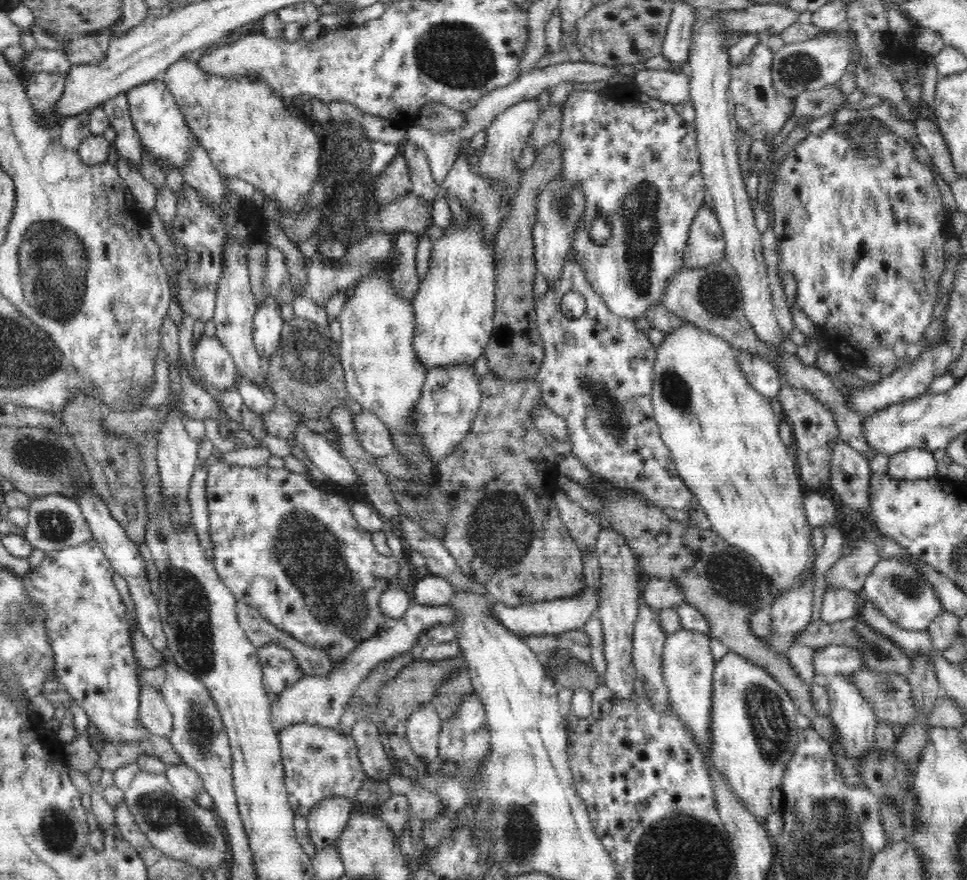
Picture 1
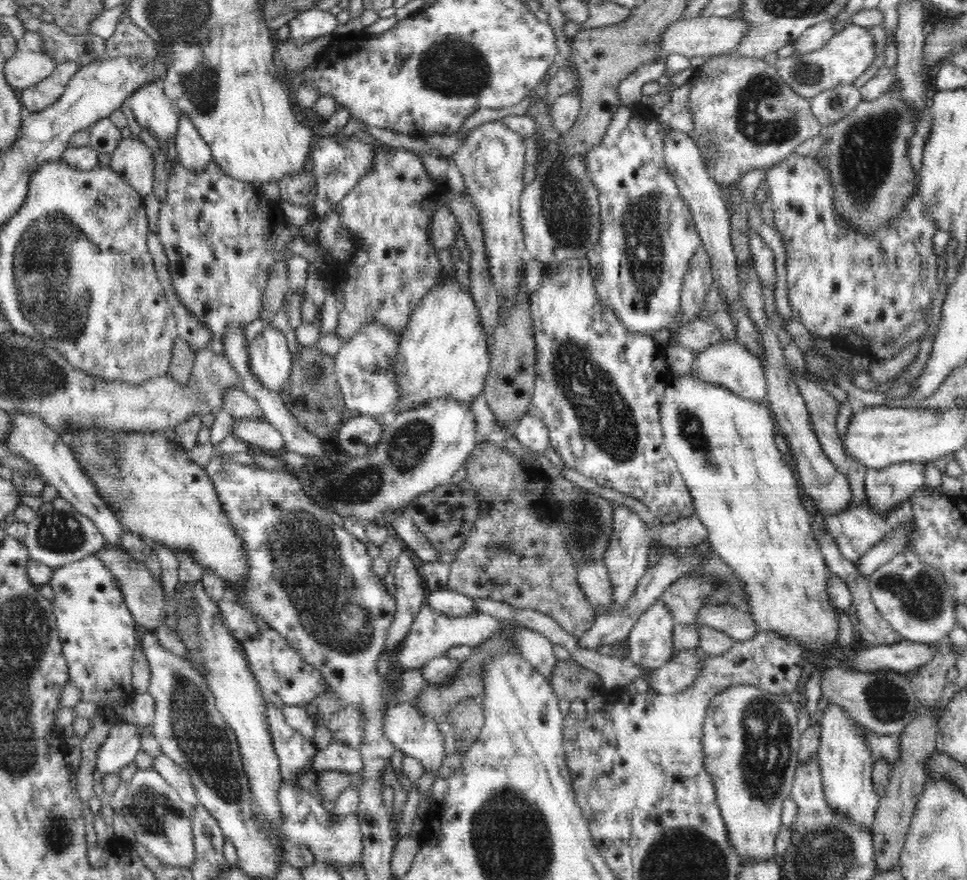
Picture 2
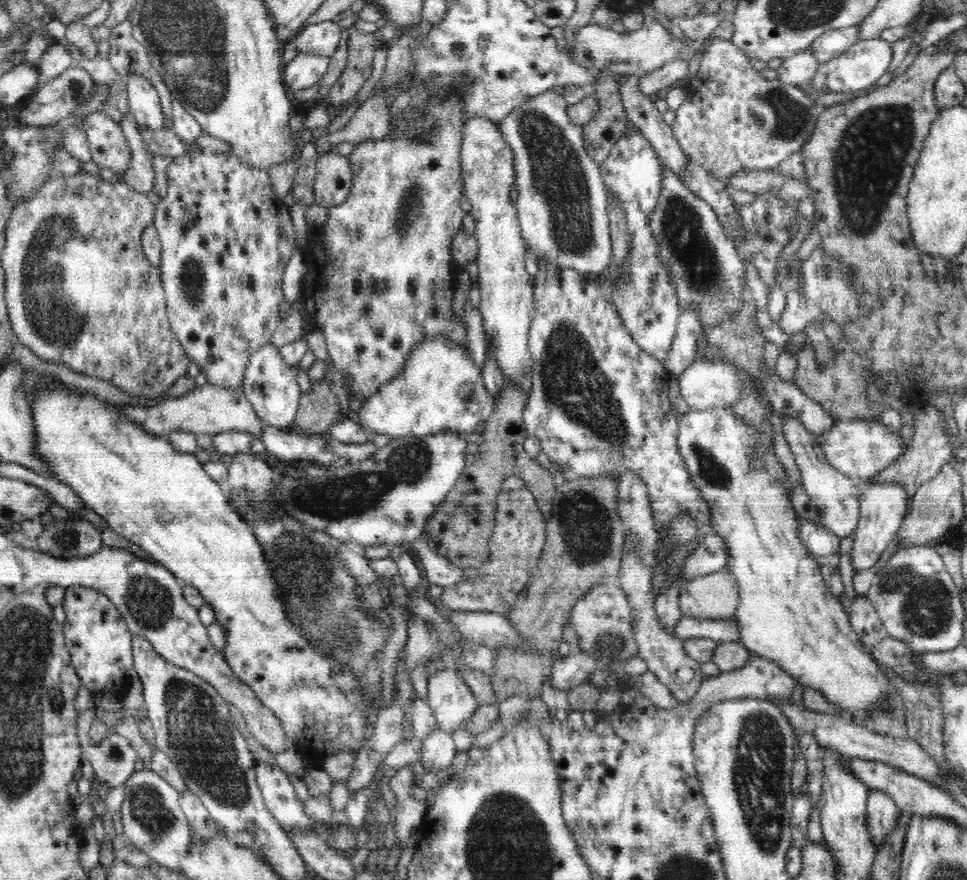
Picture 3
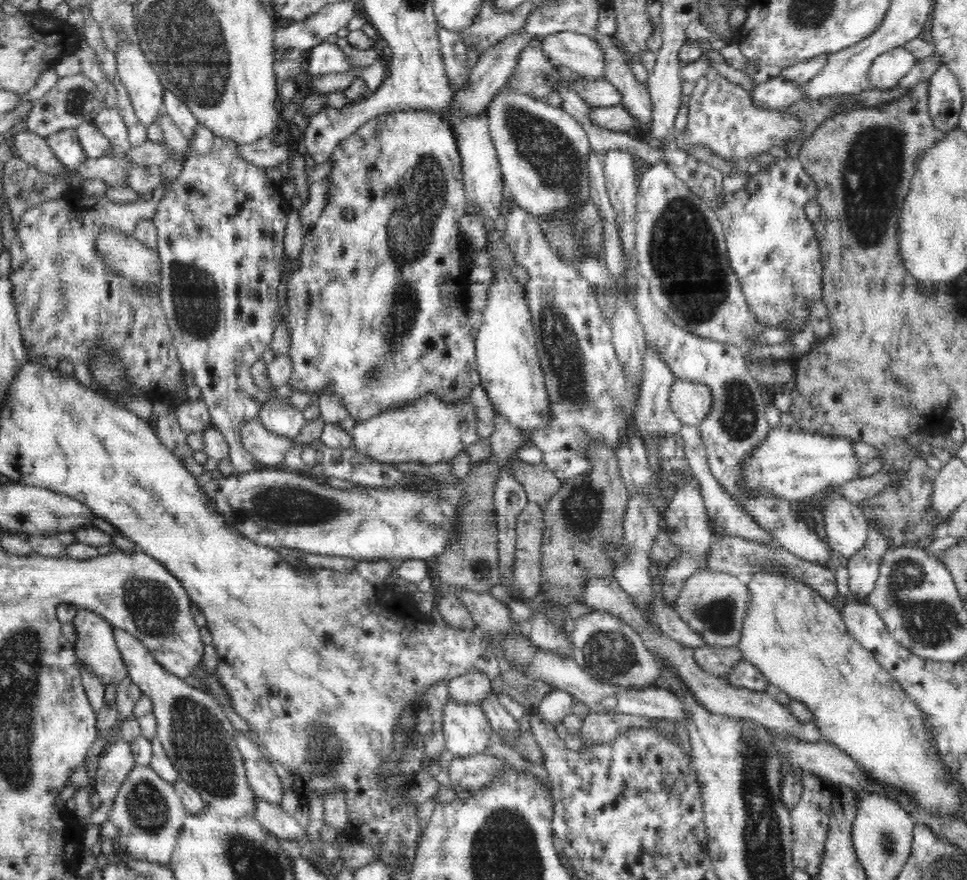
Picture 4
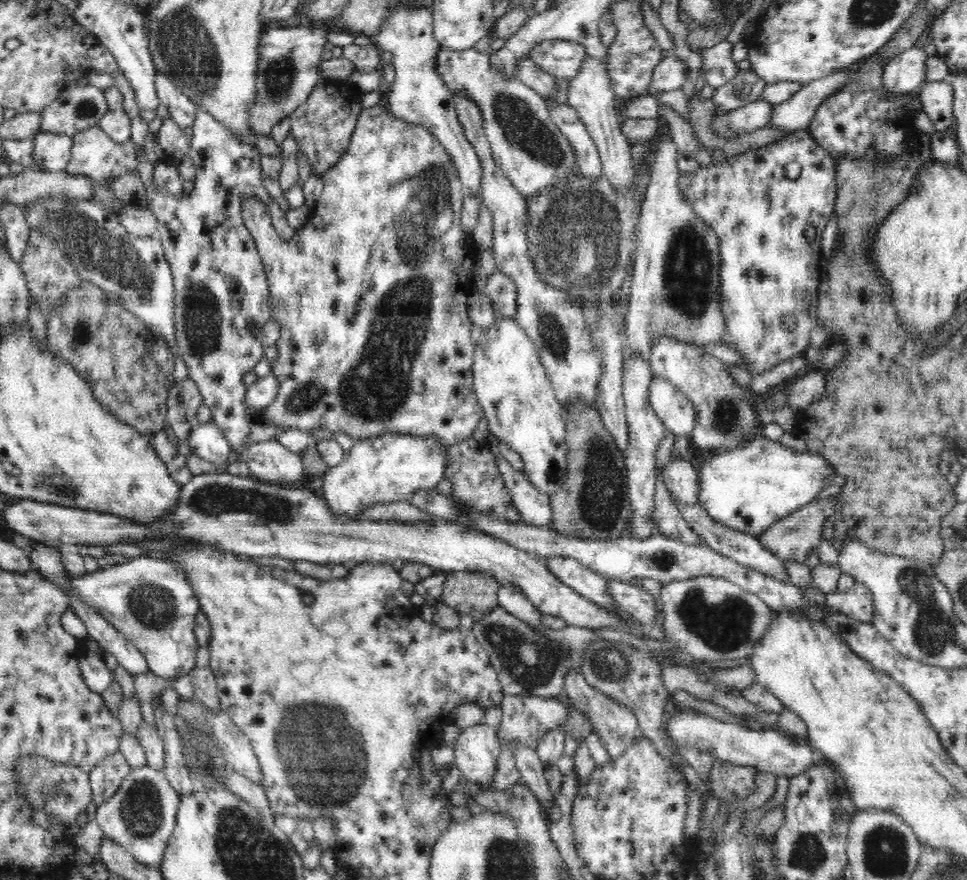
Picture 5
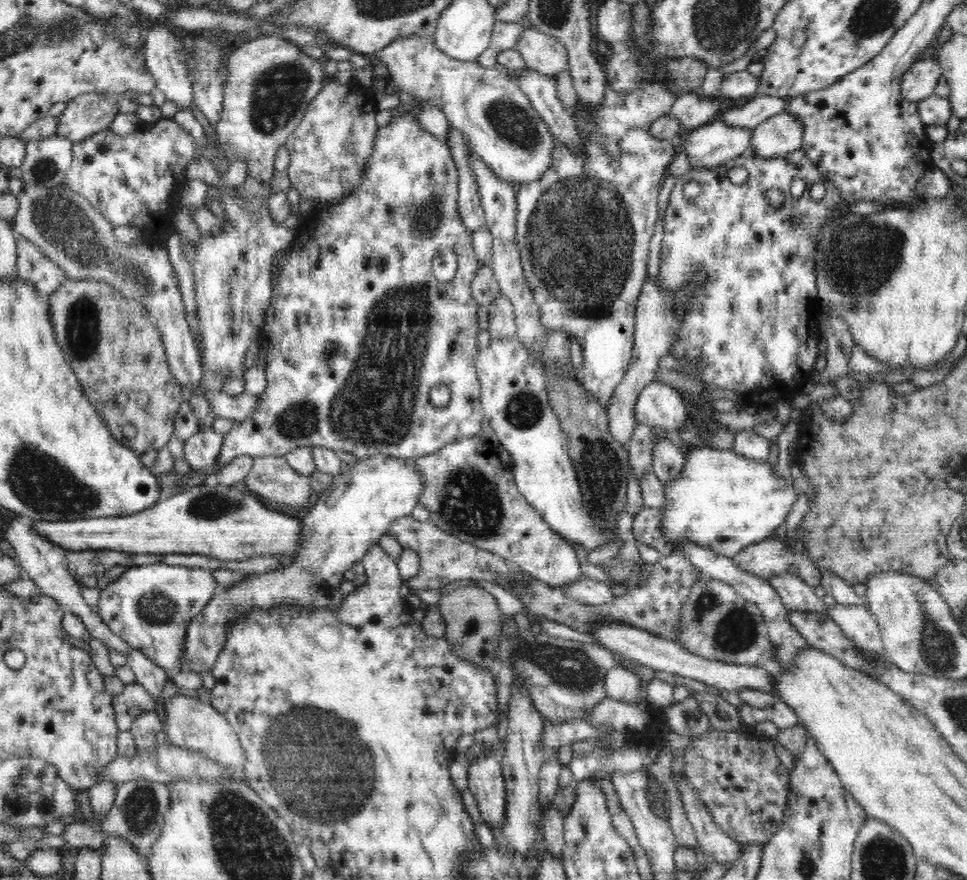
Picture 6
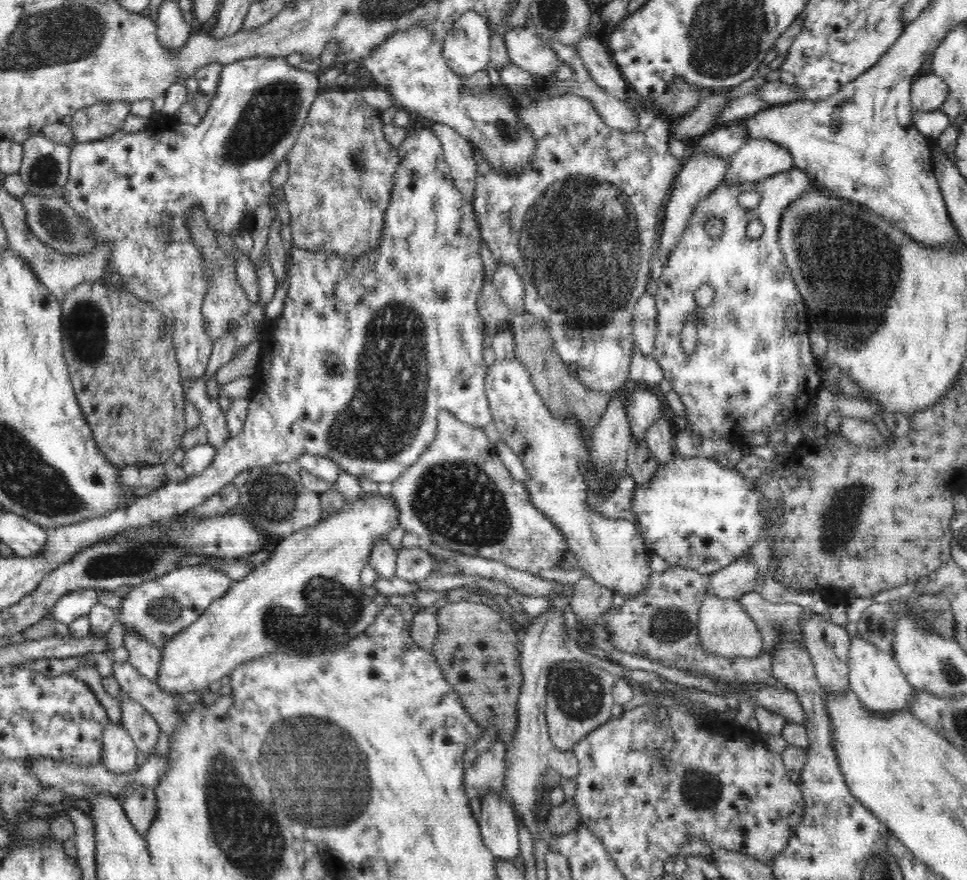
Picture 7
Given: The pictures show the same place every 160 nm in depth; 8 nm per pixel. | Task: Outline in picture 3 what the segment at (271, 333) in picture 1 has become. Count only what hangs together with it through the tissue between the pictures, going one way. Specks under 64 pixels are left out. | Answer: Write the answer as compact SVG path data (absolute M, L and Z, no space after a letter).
M268 341L251 354L243 374L241 388L264 424L280 429L294 426L294 417L302 394L296 381L295 368L284 361L276 345Z

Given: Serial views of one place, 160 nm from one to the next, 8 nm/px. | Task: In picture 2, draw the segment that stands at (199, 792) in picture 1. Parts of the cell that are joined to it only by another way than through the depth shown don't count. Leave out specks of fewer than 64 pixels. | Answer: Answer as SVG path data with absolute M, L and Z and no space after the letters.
M163 752L156 756L153 769L159 772L172 788L177 790L178 798L182 799L186 804L200 805L196 789L194 789L188 773L169 756L166 756Z

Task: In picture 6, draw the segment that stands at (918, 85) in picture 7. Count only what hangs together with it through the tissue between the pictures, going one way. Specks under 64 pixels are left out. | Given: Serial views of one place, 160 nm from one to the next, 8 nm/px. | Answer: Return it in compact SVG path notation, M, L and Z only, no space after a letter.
M936 59L917 60L902 75L901 95L909 101L920 102L934 93L939 76L943 74Z

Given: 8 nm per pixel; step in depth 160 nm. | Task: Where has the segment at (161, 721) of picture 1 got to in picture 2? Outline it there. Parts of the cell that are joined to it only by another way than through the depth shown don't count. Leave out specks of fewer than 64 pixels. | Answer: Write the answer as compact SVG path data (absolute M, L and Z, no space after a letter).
M118 722L111 727L110 735L96 754L96 769L102 775L119 772L124 766L132 764L141 751L141 736L153 733L153 723L147 725Z

